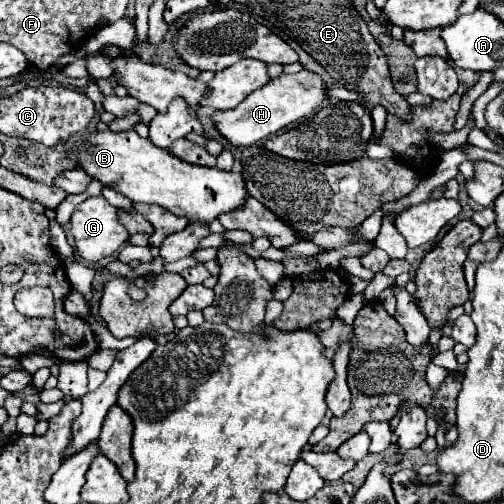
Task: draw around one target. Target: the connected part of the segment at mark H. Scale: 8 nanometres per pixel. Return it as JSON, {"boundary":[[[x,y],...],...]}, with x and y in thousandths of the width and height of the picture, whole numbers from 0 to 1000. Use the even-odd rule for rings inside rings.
{"boundary":[[[593,141],[585,149],[554,149],[546,157],[534,157],[530,169],[514,173],[510,181],[498,181],[482,204],[474,204],[466,216],[450,220],[427,220],[419,228],[423,248],[431,264],[450,276],[466,292],[498,292],[514,276],[526,276],[562,252],[569,252],[581,240],[593,240],[601,232],[621,232],[629,216],[641,212],[645,188],[645,165],[625,149],[621,141]]]}

